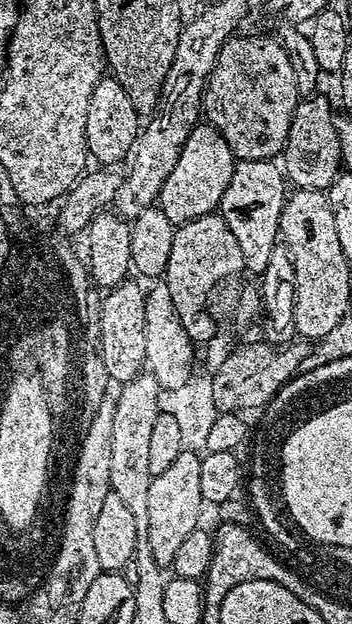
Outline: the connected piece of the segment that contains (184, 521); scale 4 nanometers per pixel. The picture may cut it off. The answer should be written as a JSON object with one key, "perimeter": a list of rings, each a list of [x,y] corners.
{"perimeter":[[[185,450],[162,470],[162,474],[152,477],[150,482],[150,495],[148,495],[148,541],[150,542],[150,554],[154,562],[161,566],[171,566],[174,562],[174,554],[178,554],[178,549],[182,546],[182,541],[186,539],[195,528],[201,523],[200,508],[205,507],[202,498],[202,466],[200,465],[201,457],[195,456],[191,450]]]}

